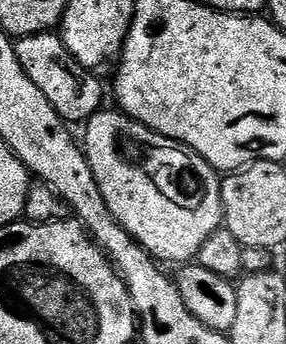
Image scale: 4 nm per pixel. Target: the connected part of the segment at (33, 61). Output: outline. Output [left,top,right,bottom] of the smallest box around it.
[16,33,104,125]

